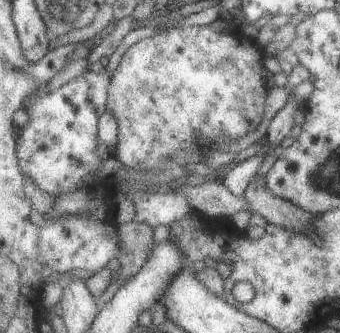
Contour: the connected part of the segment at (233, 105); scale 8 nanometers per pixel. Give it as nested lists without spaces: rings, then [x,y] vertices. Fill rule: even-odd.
[[[209,23],[206,25],[184,26],[174,27],[174,29],[168,29],[168,31],[162,31],[154,36],[150,36],[140,42],[133,44],[132,47],[124,54],[122,63],[119,65],[117,72],[113,76],[113,82],[110,86],[108,112],[114,113],[118,117],[121,125],[121,142],[119,143],[119,149],[116,153],[116,158],[122,163],[122,176],[142,179],[141,169],[145,167],[163,169],[167,162],[175,162],[172,158],[176,156],[176,161],[182,163],[184,154],[198,152],[199,142],[204,143],[206,139],[215,139],[217,137],[227,137],[232,140],[241,140],[250,135],[254,131],[258,131],[258,127],[262,125],[264,121],[264,113],[266,113],[266,101],[268,101],[269,88],[262,80],[262,68],[264,65],[264,55],[262,49],[258,47],[256,43],[254,32],[247,28],[246,34],[243,37],[236,35],[236,33],[223,33],[217,31],[216,27],[212,27],[216,23]]]

